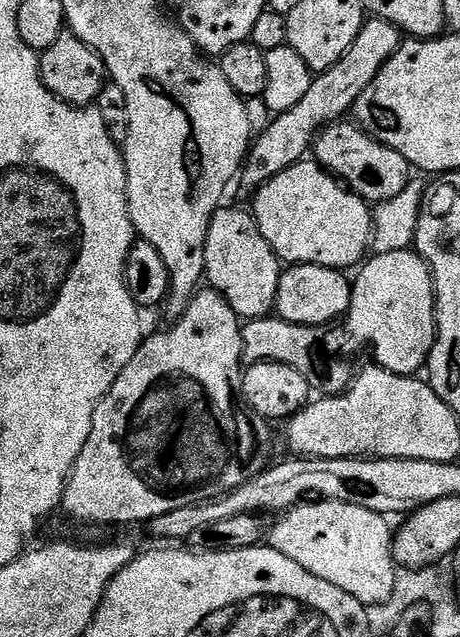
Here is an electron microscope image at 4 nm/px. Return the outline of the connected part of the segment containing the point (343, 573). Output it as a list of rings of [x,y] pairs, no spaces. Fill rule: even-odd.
[[[306,501],[289,508],[279,519],[282,520],[271,531],[269,528],[269,546],[284,553],[284,557],[292,557],[292,561],[296,561],[296,565],[301,565],[303,569],[308,569],[308,573],[316,573],[316,577],[324,577],[324,581],[336,585],[336,589],[344,589],[344,593],[356,597],[356,601],[366,604],[367,608],[375,609],[381,603],[391,602],[396,564],[391,543],[391,520],[387,516],[372,513],[372,509],[360,509],[360,505]]]

